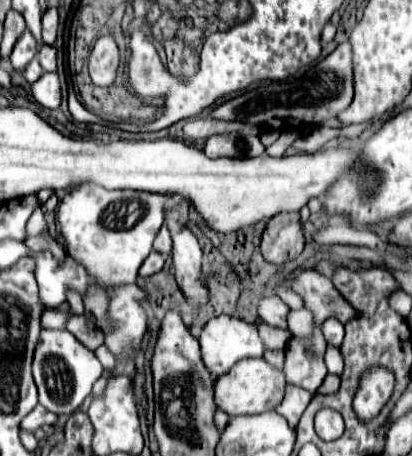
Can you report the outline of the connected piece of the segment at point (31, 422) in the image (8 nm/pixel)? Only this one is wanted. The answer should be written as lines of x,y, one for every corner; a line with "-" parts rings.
41,404
39,406
35,406
25,418
23,418
23,422
21,422
21,426
25,428
25,430
29,430
29,432
35,432
37,428
41,428
43,424
54,425
57,421
57,415
51,412
47,412

